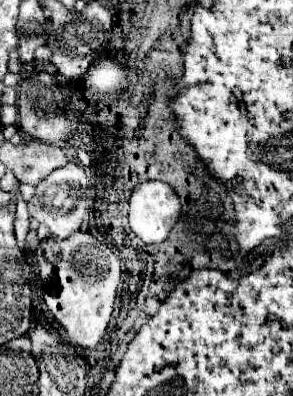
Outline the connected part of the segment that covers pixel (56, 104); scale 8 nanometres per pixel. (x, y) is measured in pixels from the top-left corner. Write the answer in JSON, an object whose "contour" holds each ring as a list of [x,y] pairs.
{"contour":[[[39,72],[35,76],[27,76],[19,84],[19,104],[17,106],[19,106],[19,128],[23,132],[27,132],[29,136],[33,136],[41,142],[49,142],[49,144],[69,142],[73,138],[75,132],[71,128],[71,122],[67,120],[65,112],[61,110],[61,106],[63,106],[61,88],[51,74]]]}

